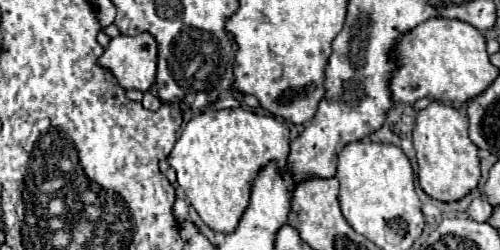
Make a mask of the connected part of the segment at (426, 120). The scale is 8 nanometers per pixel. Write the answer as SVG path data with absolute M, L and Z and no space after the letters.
M430 103L416 117L414 127L414 149L418 159L418 181L422 189L440 201L456 201L476 189L480 181L478 147L468 137L468 117L444 103Z

